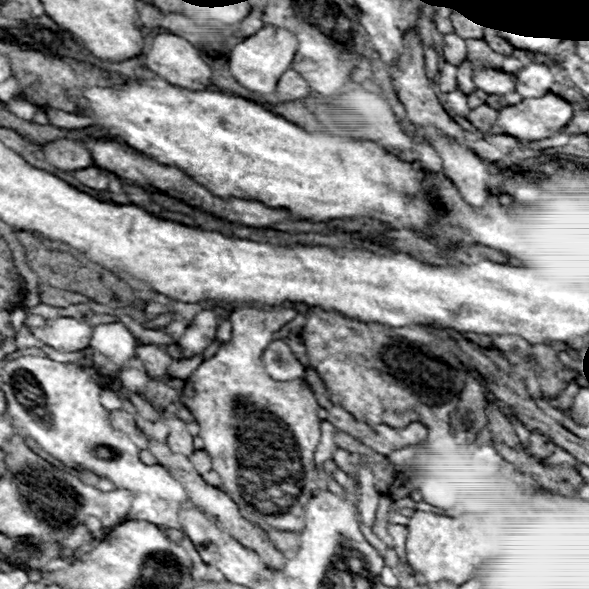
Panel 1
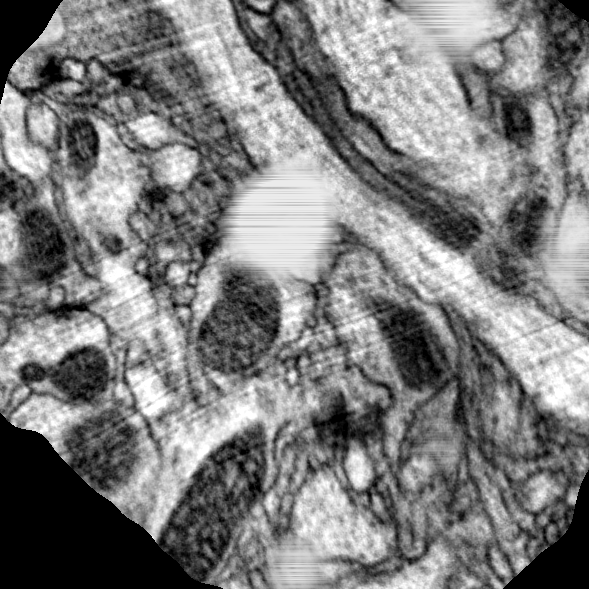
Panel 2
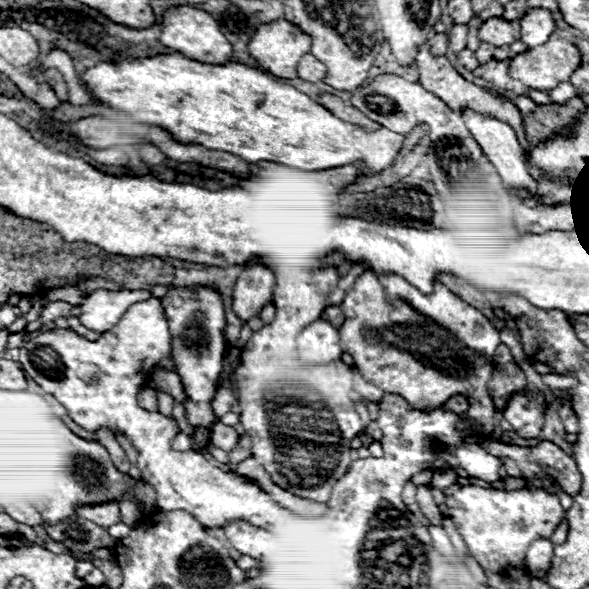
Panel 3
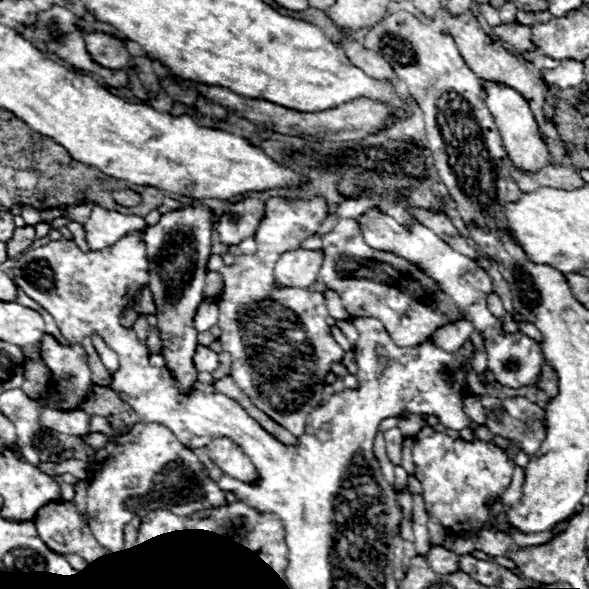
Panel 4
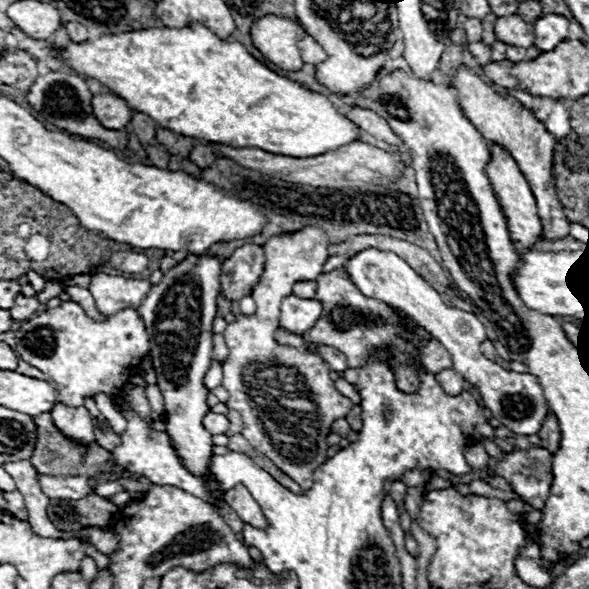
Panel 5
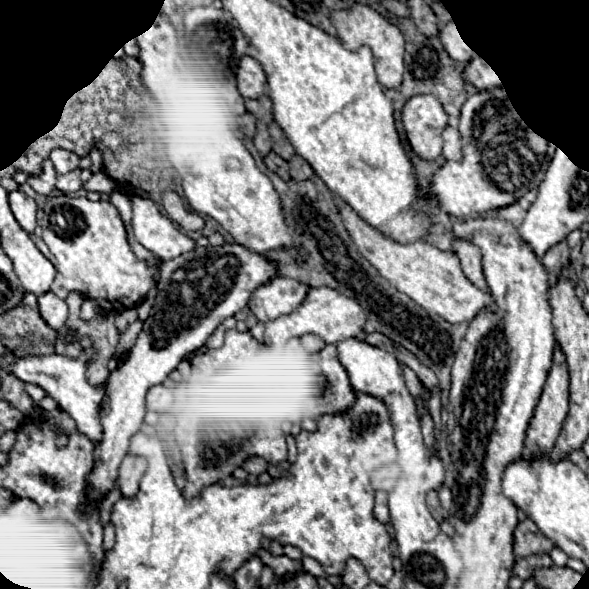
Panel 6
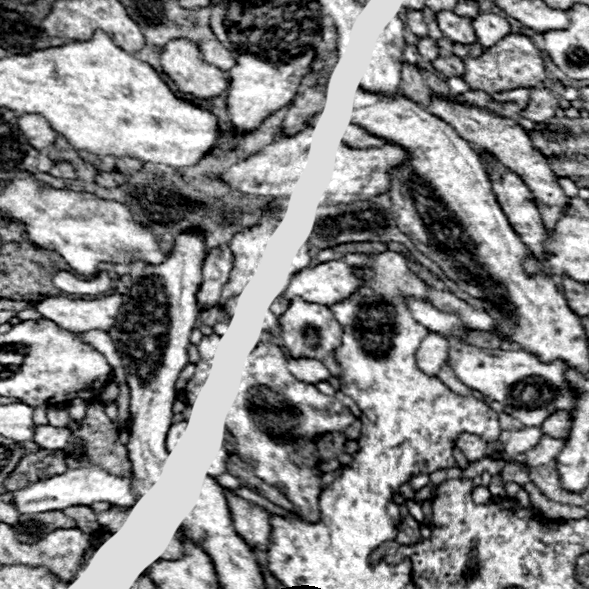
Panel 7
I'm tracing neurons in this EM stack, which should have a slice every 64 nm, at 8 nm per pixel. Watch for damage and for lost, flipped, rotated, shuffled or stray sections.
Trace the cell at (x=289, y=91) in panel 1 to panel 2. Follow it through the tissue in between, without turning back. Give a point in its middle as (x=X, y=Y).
(x=488, y=57)

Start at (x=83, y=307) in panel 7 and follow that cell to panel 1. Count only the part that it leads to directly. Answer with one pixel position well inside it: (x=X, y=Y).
(x=64, y=335)

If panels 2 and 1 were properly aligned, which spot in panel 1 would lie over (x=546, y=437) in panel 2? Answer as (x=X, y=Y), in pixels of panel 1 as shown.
(x=572, y=362)

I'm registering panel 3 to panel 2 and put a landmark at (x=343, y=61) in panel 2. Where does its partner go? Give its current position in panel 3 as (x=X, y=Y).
(x=213, y=132)

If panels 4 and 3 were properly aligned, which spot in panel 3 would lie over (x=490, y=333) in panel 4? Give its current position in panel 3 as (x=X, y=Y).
(x=503, y=383)

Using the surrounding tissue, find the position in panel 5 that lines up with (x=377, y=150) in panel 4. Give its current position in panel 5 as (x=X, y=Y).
(x=371, y=196)

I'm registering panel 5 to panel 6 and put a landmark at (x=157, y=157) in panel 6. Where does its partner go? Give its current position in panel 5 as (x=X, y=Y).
(x=81, y=232)

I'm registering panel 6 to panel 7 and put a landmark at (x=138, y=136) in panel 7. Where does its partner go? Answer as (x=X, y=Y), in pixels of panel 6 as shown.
(x=327, y=146)

